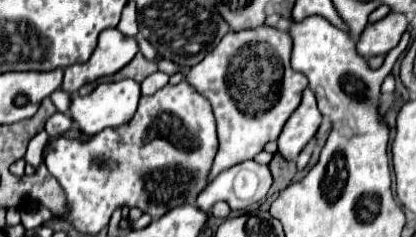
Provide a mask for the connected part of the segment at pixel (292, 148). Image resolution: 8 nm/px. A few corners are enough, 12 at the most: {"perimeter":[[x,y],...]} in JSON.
{"perimeter":[[307,88],[281,136],[277,152],[295,160],[321,124]]}

